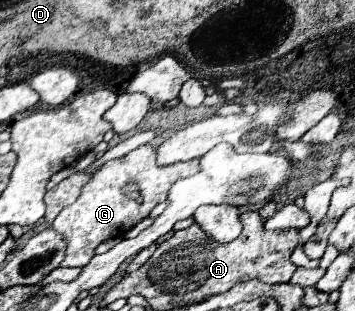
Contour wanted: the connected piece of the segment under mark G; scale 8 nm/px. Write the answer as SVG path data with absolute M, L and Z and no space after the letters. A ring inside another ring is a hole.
M141 145L121 159L107 161L83 187L79 199L65 207L53 221L53 227L67 237L67 255L65 261L61 261L61 267L85 267L95 255L99 243L117 237L117 233L127 233L141 219L149 217L157 203L166 200L170 187L177 179L194 175L198 171L199 161L193 160L159 167L155 163L155 149L151 145ZM127 181L135 181L139 185L143 195L141 203L131 201L123 193L123 185L127 185Z

